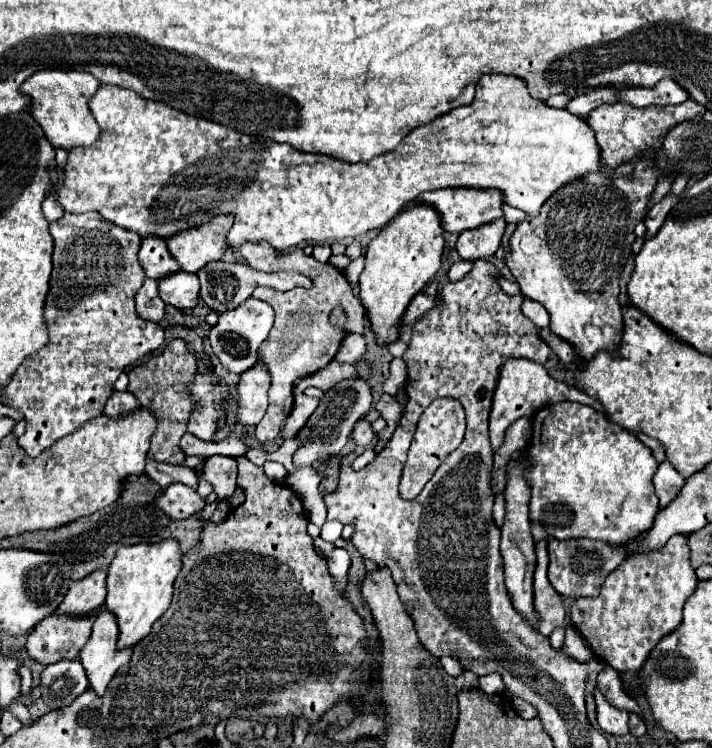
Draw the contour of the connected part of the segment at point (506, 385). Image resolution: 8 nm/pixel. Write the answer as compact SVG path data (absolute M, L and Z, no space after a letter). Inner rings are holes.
M511 358L511 360L507 360L505 366L501 368L501 374L499 374L499 382L497 382L495 396L493 396L493 410L491 410L491 416L489 416L489 436L491 436L491 448L493 448L493 452L497 452L503 446L505 432L507 432L507 428L515 420L519 420L521 416L531 416L539 408L549 406L553 402L561 402L561 400L581 402L581 404L587 404L587 406L591 406L595 410L605 412L605 408L597 400L589 398L581 390L569 388L567 384L553 380L545 372L545 368L541 364L535 364L535 362L525 360L525 358Z

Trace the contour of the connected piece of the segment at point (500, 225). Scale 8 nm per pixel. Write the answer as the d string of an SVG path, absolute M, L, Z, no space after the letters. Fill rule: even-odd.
M505 218L493 220L491 224L483 224L479 228L467 230L457 240L457 252L463 260L479 260L489 258L501 246L501 238L505 232Z

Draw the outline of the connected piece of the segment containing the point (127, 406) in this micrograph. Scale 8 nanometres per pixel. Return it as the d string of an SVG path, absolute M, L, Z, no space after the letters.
M113 392L111 398L107 400L103 414L111 416L111 418L123 418L135 408L139 408L139 402L135 400L135 396L131 392Z

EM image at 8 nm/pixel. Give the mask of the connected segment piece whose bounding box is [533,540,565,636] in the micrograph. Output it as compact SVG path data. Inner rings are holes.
M547 542L537 544L537 566L535 566L535 612L539 614L539 632L551 634L555 628L565 628L563 598L555 592L547 578Z

